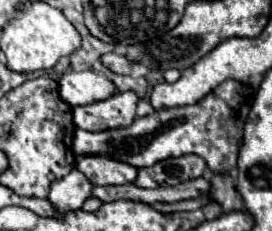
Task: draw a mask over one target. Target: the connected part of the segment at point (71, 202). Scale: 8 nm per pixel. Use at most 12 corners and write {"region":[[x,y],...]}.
{"region":[[78,169],[52,183],[48,201],[56,211],[80,209],[92,183]]}

